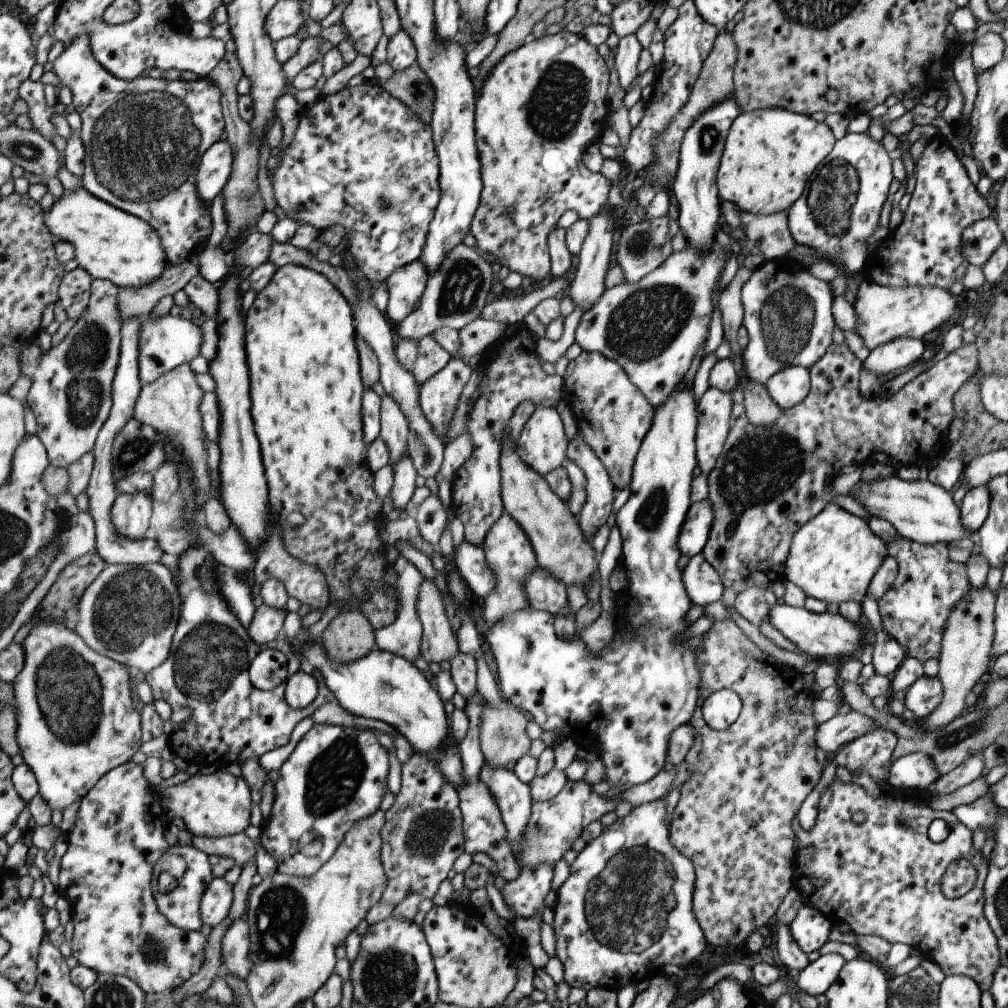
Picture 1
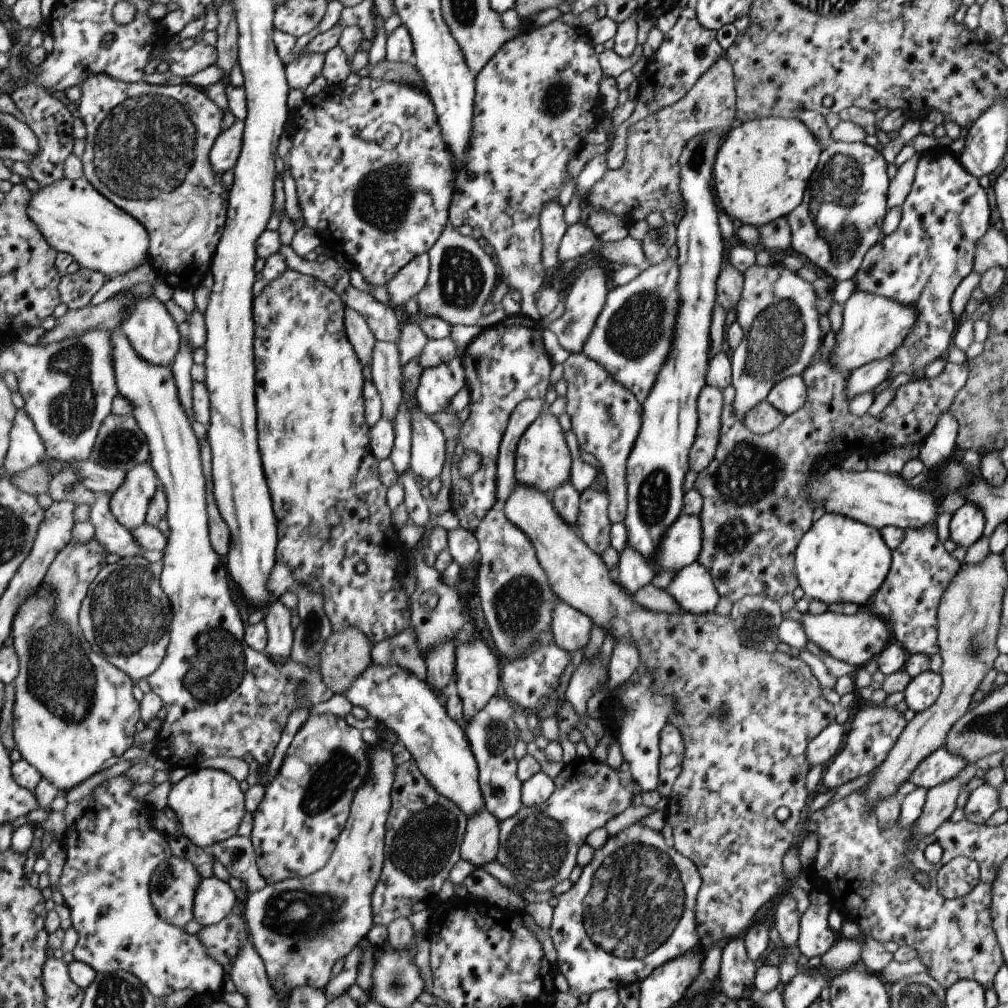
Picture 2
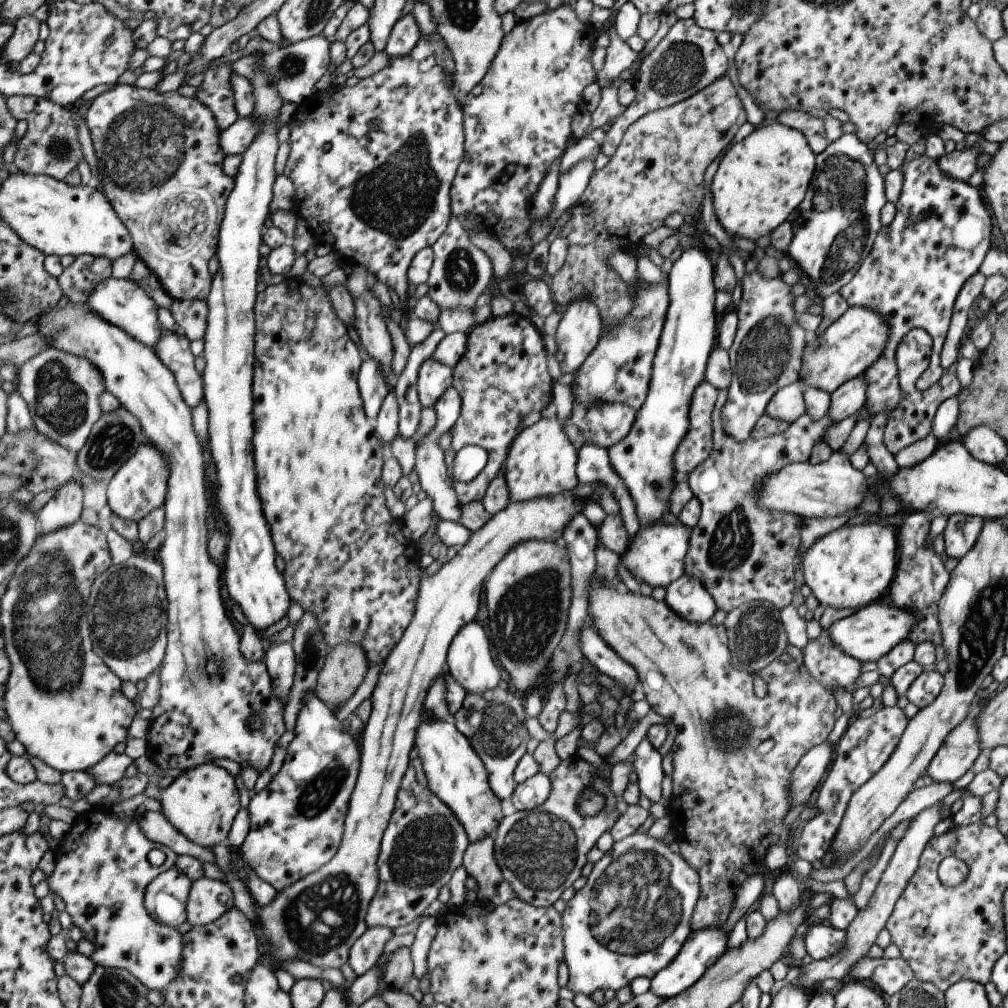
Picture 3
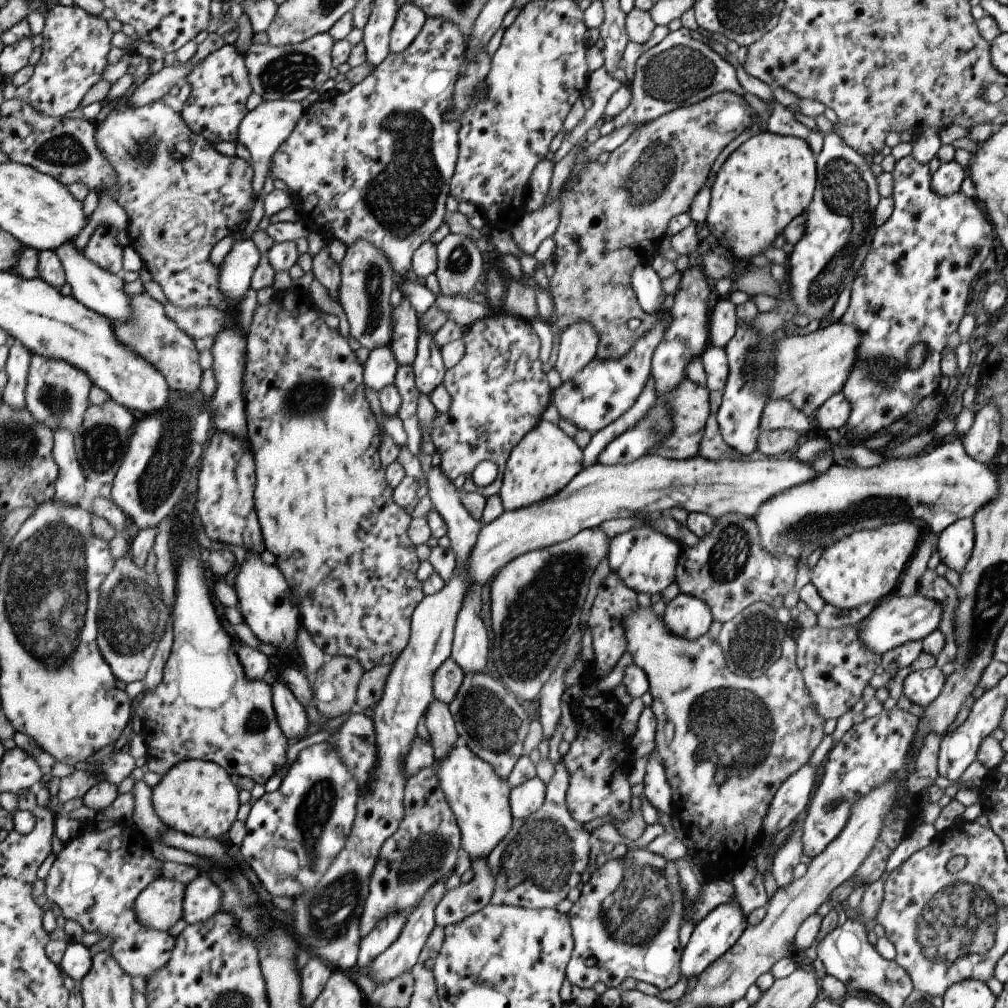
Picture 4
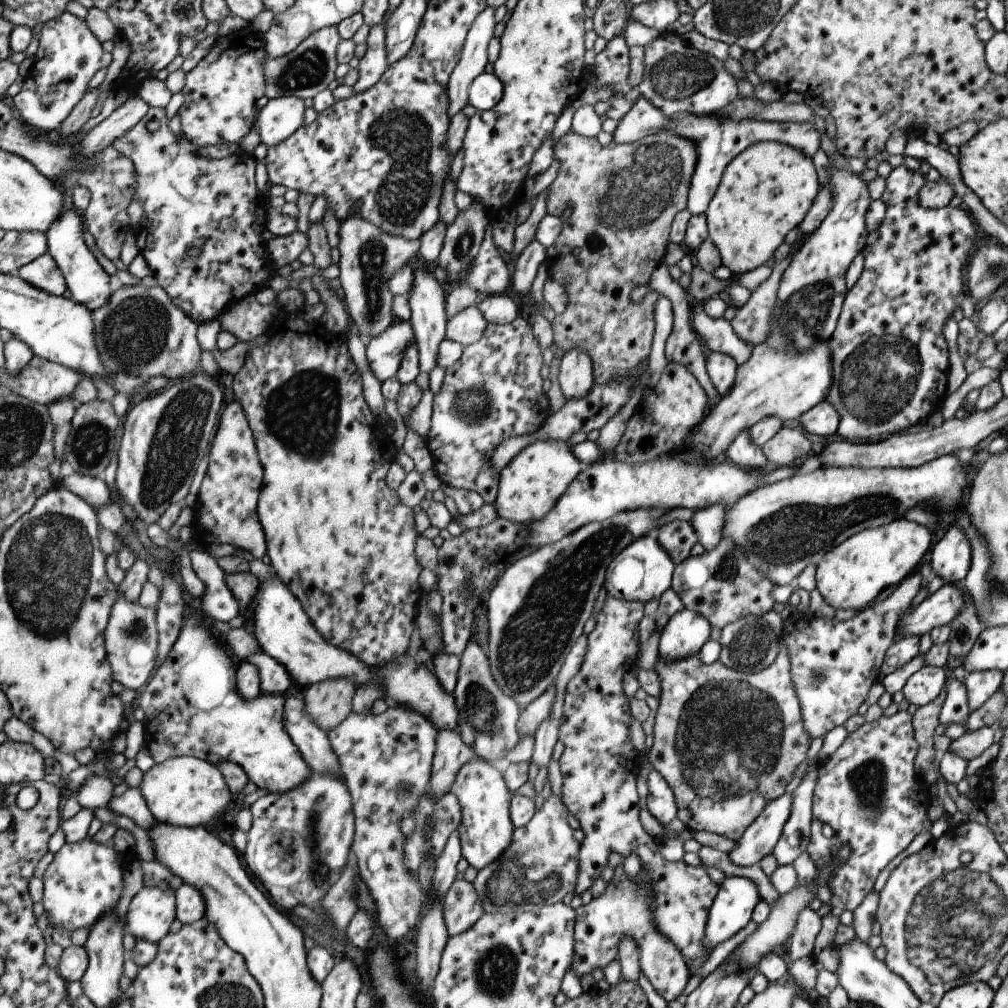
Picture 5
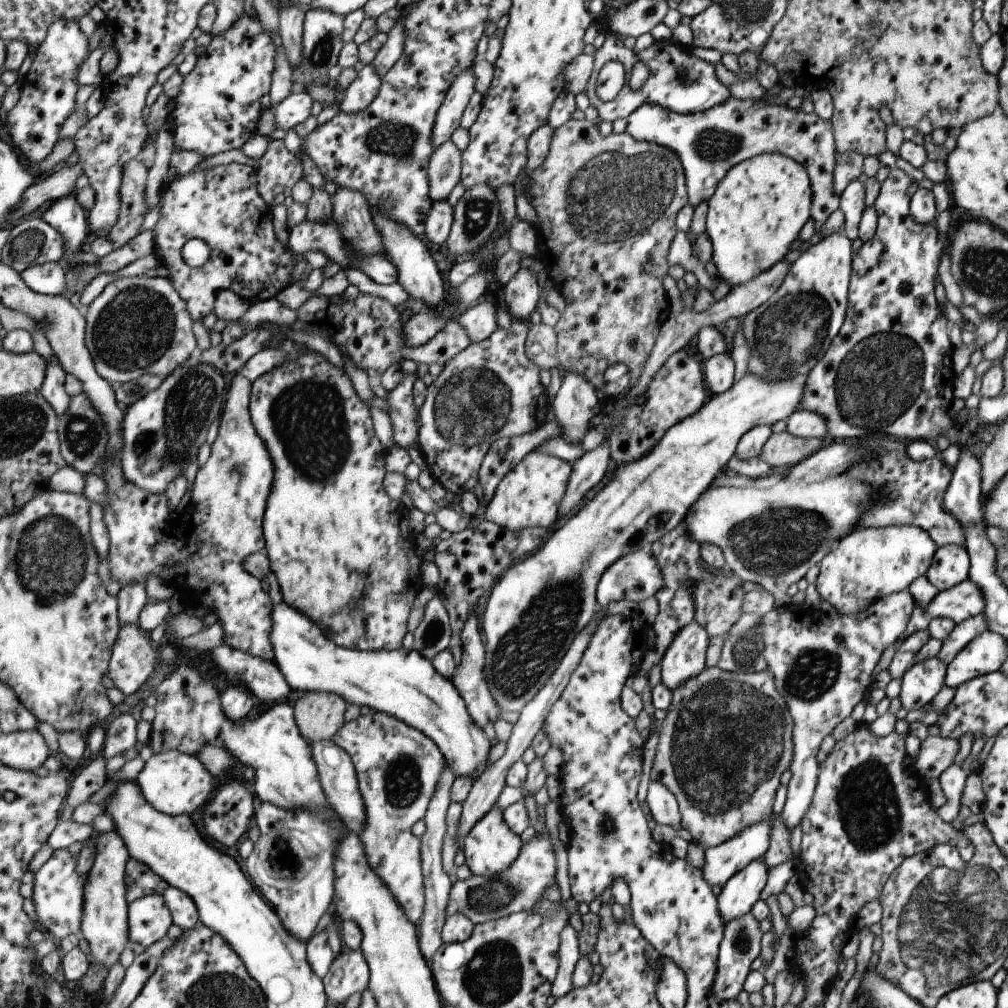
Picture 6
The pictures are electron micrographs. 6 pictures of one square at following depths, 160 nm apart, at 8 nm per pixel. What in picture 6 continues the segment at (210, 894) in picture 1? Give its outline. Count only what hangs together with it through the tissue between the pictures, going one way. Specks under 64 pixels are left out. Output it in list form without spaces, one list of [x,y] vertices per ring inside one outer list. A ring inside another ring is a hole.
[[[171,886],[163,895],[169,910],[172,912],[174,924],[187,931],[201,923],[200,910],[191,895],[188,895],[184,890]]]

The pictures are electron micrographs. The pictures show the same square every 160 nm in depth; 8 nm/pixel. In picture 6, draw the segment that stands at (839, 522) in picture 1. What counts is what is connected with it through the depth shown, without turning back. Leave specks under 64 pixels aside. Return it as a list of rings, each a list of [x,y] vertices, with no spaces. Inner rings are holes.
[[[913,525],[855,527],[849,534],[839,538],[833,550],[822,556],[817,565],[818,575],[814,585],[820,598],[831,604],[839,615],[857,614],[878,598],[905,590],[916,578],[923,576],[936,548],[936,544],[926,532]]]

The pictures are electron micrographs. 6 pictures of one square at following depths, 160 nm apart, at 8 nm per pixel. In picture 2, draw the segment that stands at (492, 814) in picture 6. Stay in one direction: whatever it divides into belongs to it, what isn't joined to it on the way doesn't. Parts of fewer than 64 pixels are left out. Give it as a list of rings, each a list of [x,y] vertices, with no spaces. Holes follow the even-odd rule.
[[[370,664],[344,695],[352,706],[365,708],[369,716],[390,729],[403,742],[429,786],[453,802],[467,819],[484,809],[478,768],[466,734],[449,718],[442,702],[421,679],[397,665],[380,667]]]

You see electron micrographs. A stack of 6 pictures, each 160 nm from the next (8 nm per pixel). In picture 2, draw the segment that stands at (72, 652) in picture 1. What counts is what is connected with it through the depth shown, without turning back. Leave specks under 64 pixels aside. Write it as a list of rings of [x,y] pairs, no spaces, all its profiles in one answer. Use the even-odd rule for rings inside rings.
[[[96,536],[86,543],[72,540],[51,563],[44,582],[29,591],[12,626],[12,645],[20,658],[20,673],[14,682],[16,748],[21,758],[28,760],[64,794],[120,763],[125,750],[134,746],[137,724],[142,720],[141,706],[133,696],[133,679],[93,650],[80,625],[80,610],[91,584],[107,565],[107,553],[107,547]]]

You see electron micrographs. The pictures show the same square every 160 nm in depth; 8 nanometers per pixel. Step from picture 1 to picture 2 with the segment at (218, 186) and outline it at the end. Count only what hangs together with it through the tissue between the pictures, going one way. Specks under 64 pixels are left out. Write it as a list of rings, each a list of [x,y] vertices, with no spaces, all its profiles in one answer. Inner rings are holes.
[[[235,120],[213,145],[210,161],[218,176],[228,170],[234,170],[244,147],[245,127],[246,122]]]

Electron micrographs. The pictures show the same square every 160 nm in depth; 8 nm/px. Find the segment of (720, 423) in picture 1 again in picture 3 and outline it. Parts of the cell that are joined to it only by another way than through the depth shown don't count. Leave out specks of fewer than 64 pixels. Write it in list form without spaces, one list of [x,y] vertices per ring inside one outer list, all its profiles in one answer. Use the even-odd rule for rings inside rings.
[[[704,380],[693,389],[688,410],[688,429],[672,456],[675,482],[687,482],[688,474],[712,449],[711,413],[718,390]]]

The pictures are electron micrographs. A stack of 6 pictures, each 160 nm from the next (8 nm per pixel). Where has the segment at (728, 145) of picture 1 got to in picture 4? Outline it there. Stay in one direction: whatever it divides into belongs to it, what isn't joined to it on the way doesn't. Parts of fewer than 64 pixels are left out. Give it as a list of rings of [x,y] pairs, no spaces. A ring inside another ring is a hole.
[[[760,130],[759,133],[751,136],[741,143],[722,163],[721,167],[714,175],[714,180],[710,186],[710,201],[708,204],[705,224],[709,232],[716,238],[719,244],[725,250],[728,250],[734,260],[748,260],[756,254],[762,253],[767,246],[782,234],[786,224],[789,224],[793,218],[806,210],[806,206],[813,198],[812,194],[816,188],[816,157],[811,152],[809,145],[802,139],[792,136],[774,135],[767,130]]]

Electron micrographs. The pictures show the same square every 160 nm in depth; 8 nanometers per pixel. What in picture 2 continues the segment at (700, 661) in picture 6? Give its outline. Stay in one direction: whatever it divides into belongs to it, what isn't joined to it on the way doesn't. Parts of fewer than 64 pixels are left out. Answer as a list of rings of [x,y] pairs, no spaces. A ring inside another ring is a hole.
[[[697,561],[675,572],[665,590],[683,611],[692,615],[713,611],[720,597],[708,570]]]

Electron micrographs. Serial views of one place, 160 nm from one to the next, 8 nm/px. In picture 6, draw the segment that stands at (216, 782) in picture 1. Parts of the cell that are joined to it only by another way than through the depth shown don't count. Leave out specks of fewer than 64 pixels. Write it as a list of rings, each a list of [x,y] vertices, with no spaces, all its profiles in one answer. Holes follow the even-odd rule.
[[[178,750],[154,753],[139,773],[137,781],[149,804],[165,814],[175,816],[191,814],[197,808],[207,806],[220,786],[212,771],[197,755]]]

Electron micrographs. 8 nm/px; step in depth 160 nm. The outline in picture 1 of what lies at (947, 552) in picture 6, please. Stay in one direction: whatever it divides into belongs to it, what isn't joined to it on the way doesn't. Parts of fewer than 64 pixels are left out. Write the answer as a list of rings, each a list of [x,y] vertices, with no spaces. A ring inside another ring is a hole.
[[[986,486],[969,489],[958,505],[960,523],[967,533],[975,537],[976,530],[984,523],[989,512],[989,491]]]

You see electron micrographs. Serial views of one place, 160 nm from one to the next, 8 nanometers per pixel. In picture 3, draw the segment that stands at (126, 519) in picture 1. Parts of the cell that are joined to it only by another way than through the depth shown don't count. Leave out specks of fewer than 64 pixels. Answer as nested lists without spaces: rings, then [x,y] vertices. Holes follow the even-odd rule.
[[[149,442],[143,443],[109,482],[107,504],[112,513],[124,519],[135,522],[143,521],[148,514],[164,506],[171,477],[170,464],[166,459],[166,454]]]

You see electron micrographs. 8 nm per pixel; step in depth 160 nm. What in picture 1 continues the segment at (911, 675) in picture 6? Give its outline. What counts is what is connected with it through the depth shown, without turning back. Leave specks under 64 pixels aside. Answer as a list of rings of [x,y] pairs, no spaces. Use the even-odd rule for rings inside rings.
[[[920,676],[906,688],[904,708],[910,710],[915,720],[926,717],[939,704],[942,690],[937,677]]]

